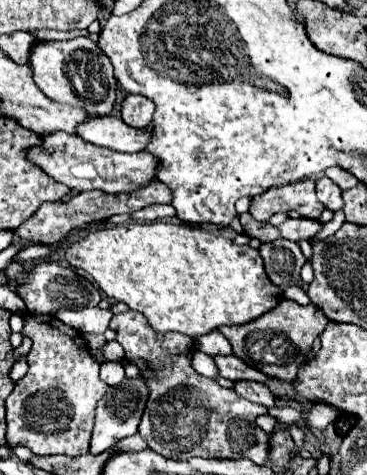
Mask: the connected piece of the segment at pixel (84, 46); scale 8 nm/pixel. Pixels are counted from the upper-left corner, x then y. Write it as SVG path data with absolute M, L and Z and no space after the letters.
M89 37L71 41L43 41L31 51L33 79L37 87L55 103L65 103L83 109L89 117L103 117L113 113L117 81L109 57Z

